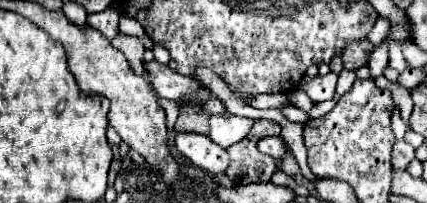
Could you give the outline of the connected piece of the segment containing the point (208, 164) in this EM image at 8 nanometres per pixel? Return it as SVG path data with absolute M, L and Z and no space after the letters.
M192 132L176 134L176 148L180 154L190 158L198 168L210 174L226 172L228 168L228 152L222 150L222 146L218 146L204 134L192 134Z

